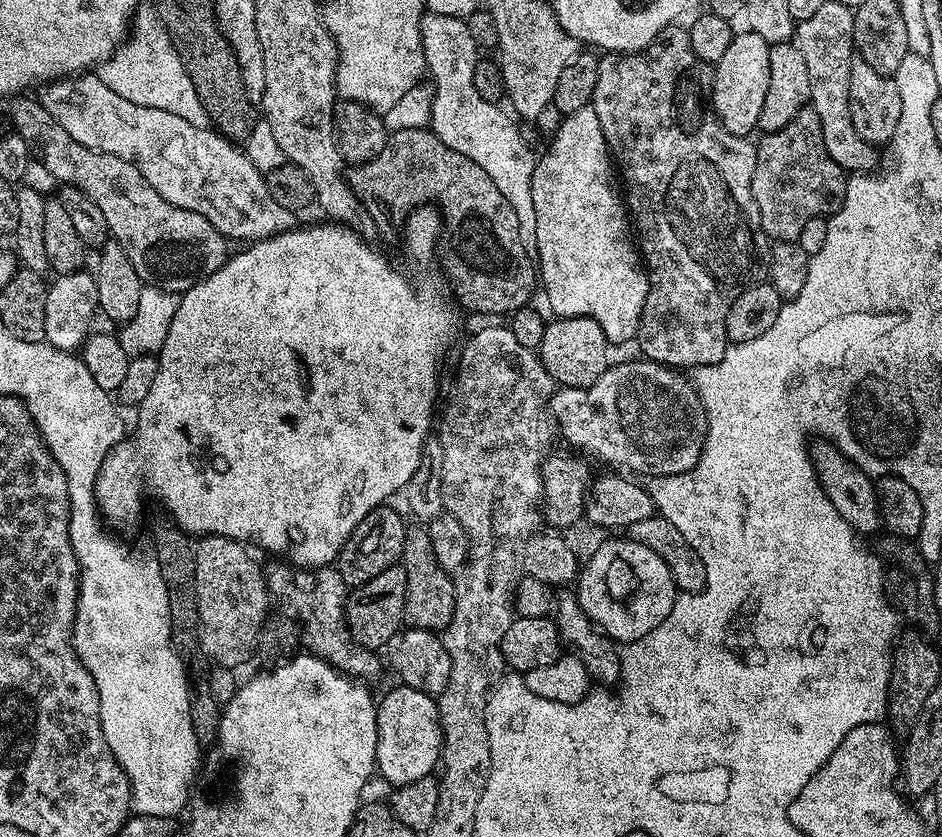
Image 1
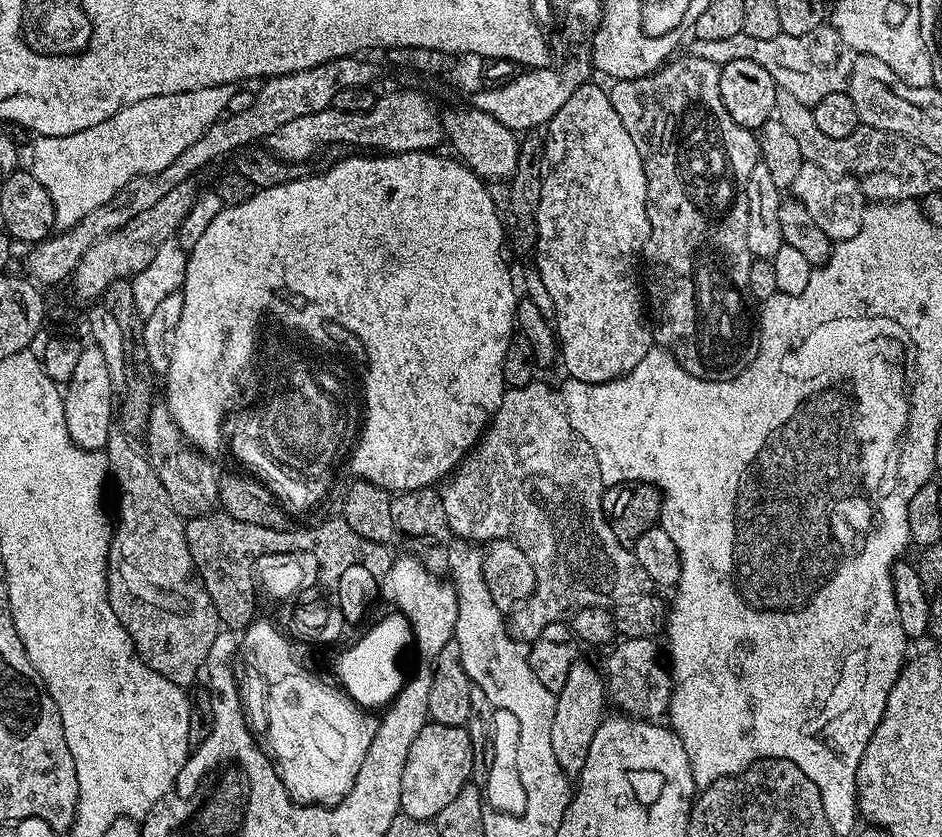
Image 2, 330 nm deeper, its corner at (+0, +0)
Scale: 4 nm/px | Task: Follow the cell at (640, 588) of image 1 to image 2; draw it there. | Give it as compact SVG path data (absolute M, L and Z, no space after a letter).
M578 658L574 662L574 666L570 666L570 675L566 677L566 686L562 686L562 690L556 696L556 705L554 706L554 722L550 726L550 744L552 753L556 759L557 769L561 773L564 772L571 778L579 777L582 766L586 762L586 754L590 750L590 742L594 742L594 734L598 730L601 720L606 715L604 709L604 700L606 704L606 680L600 672L592 664L587 664L584 658Z

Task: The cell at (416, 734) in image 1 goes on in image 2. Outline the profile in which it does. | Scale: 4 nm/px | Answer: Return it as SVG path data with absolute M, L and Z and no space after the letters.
M424 724L410 746L410 754L406 754L400 787L400 812L410 818L435 821L438 813L458 794L458 790L462 790L462 786L470 783L471 778L472 747L467 727Z

